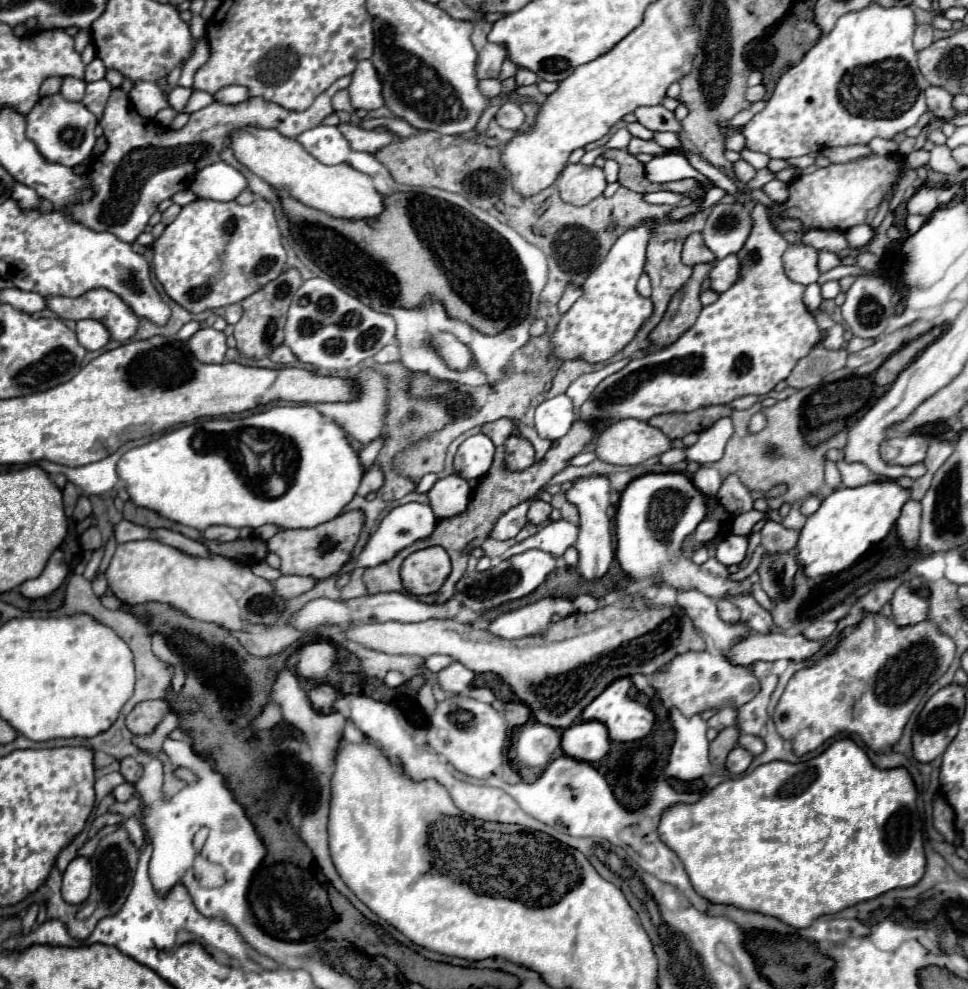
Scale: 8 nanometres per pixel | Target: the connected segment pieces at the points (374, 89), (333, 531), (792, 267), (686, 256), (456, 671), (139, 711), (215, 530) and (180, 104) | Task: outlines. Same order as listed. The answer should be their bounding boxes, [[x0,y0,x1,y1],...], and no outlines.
[[347,60,385,110],[267,510,363,580],[783,242,819,284],[681,232,715,266],[437,662,475,694],[127,700,171,734],[201,526,237,542],[169,86,193,112]]

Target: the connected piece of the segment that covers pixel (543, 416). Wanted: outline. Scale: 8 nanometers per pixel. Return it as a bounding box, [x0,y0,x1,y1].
[535,394,577,440]

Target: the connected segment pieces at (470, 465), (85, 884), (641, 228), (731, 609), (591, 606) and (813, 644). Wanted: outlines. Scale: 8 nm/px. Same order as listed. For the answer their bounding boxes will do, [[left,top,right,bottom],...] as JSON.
[[455,434,495,478],[61,856,93,904],[549,200,701,364],[717,600,739,622],[573,594,597,612],[727,632,821,664]]

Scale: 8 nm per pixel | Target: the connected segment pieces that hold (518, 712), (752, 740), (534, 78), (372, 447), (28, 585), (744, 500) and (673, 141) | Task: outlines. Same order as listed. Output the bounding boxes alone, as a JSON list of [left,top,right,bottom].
[[505,702,531,728],[737,734,765,756],[515,68,539,86],[359,436,387,470],[19,548,69,598],[717,476,753,516],[655,132,683,148]]

